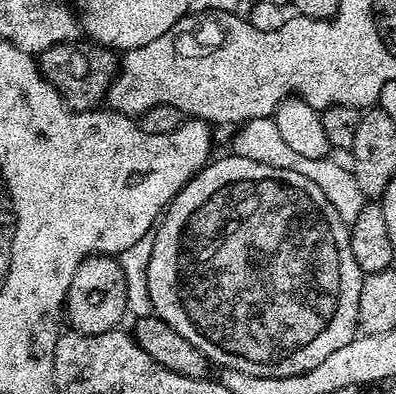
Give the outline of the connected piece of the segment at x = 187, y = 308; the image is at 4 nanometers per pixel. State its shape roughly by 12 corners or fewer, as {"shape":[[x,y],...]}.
{"shape":[[210,159],[151,306],[206,361],[298,376],[358,335],[323,190]]}

